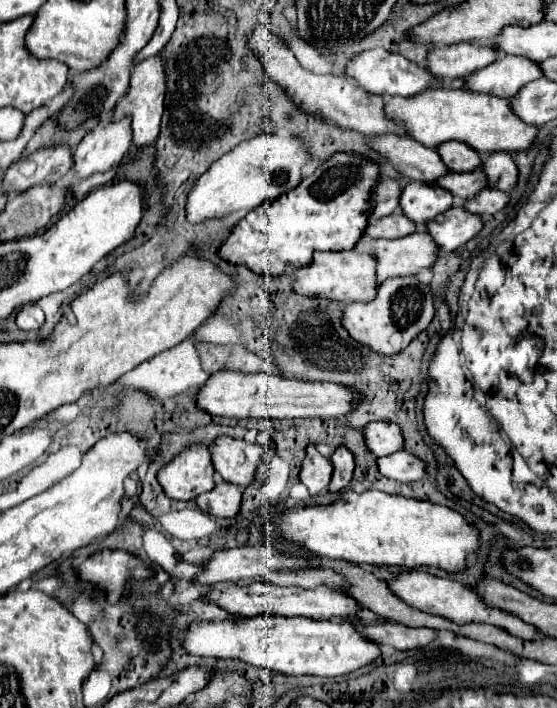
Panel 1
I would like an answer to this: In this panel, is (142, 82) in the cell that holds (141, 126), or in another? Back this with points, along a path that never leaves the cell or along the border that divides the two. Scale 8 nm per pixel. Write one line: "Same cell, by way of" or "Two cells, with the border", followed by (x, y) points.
Same cell, by way of (143, 104)

